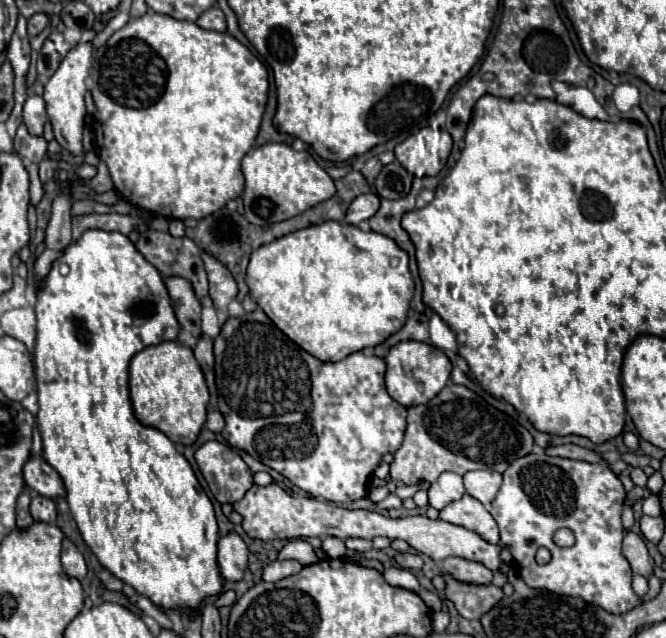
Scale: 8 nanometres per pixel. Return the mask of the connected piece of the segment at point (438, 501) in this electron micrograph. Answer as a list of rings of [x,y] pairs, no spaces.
[[[442,474],[428,490],[428,498],[430,498],[430,506],[436,510],[442,510],[446,504],[458,500],[464,496],[464,484],[462,484],[462,476],[458,474]]]

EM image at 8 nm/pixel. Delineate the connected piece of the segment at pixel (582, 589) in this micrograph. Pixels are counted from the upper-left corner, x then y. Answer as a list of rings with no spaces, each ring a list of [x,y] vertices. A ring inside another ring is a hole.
[[[528,454],[528,456],[522,456],[518,460],[514,460],[506,472],[504,472],[504,482],[496,494],[496,498],[492,500],[490,504],[490,514],[492,518],[496,520],[498,528],[500,528],[500,542],[510,550],[512,558],[514,558],[514,564],[516,564],[516,570],[518,570],[518,576],[530,586],[530,588],[536,588],[536,590],[548,590],[548,592],[554,592],[554,594],[560,594],[560,596],[574,596],[574,598],[582,598],[584,602],[588,604],[596,604],[600,608],[604,608],[606,612],[610,614],[622,614],[622,612],[628,612],[632,610],[634,606],[640,604],[640,598],[632,592],[632,570],[630,570],[630,564],[628,560],[622,556],[622,538],[624,538],[624,528],[622,528],[622,522],[620,522],[620,516],[622,516],[622,506],[624,506],[624,486],[622,482],[618,480],[618,476],[608,468],[608,464],[590,464],[590,462],[580,462],[580,460],[568,460],[568,458],[552,458],[552,456],[546,456],[546,454]],[[558,528],[570,528],[574,532],[574,546],[572,548],[558,548],[554,542],[552,542],[552,534],[558,530]],[[544,546],[550,550],[552,558],[548,564],[540,566],[536,564],[534,556],[536,556],[536,550]]]

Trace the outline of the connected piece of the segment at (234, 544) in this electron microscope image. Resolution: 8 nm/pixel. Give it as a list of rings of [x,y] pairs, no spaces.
[[[228,532],[218,540],[218,566],[226,580],[238,582],[248,564],[248,546],[236,532]]]

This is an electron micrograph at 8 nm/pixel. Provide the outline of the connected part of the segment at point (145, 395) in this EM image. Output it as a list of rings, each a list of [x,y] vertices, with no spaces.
[[[162,342],[138,352],[130,362],[130,400],[144,426],[164,432],[174,444],[194,444],[206,422],[208,388],[192,350],[180,342]]]

